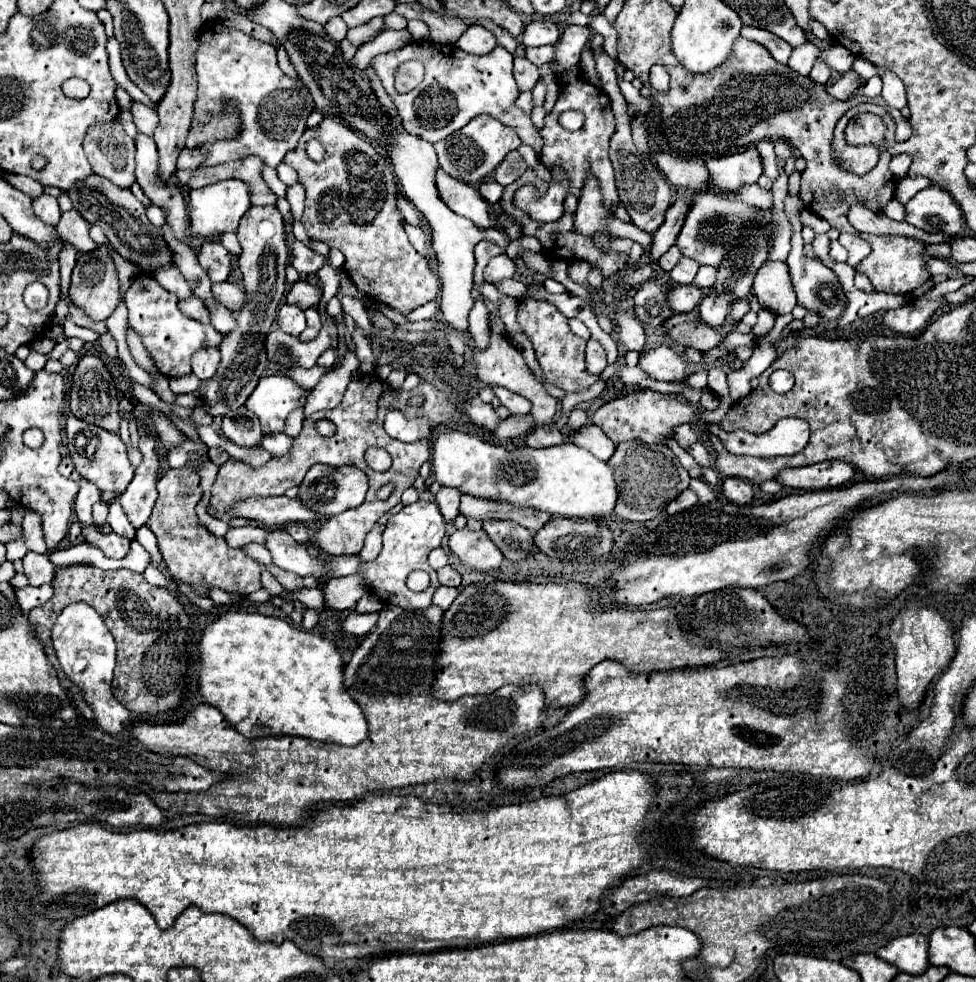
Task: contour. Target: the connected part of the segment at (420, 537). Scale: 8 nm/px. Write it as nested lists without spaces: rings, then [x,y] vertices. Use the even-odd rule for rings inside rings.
[[[417,500],[415,504],[405,506],[399,514],[391,516],[385,528],[385,540],[383,540],[383,550],[373,562],[363,562],[359,556],[325,556],[325,580],[331,578],[341,578],[341,576],[351,576],[351,574],[363,574],[369,590],[377,594],[385,604],[401,606],[401,608],[429,608],[431,606],[431,596],[435,588],[439,586],[437,572],[429,566],[427,556],[433,548],[441,546],[441,540],[447,532],[447,524],[437,508],[435,502],[423,502]],[[413,570],[425,570],[431,574],[431,584],[423,592],[411,592],[405,584],[409,572]]]

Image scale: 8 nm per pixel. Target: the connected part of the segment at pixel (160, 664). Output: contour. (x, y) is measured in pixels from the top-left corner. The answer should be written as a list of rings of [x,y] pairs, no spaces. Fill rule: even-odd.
[[[91,564],[57,568],[51,586],[53,598],[43,606],[33,608],[27,618],[33,634],[43,644],[49,664],[55,670],[59,670],[59,664],[51,646],[51,626],[65,606],[73,602],[85,602],[103,616],[115,638],[117,663],[111,684],[113,696],[135,714],[161,714],[179,706],[185,686],[181,670],[187,670],[185,638],[189,618],[175,596],[169,594],[169,590],[147,584],[137,572],[101,570]]]

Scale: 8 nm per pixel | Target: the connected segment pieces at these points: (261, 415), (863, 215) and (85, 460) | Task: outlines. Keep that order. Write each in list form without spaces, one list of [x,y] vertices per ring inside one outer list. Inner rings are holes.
[[[267,376],[259,380],[257,388],[245,402],[245,408],[259,418],[263,434],[283,432],[287,414],[305,406],[307,394],[309,390],[299,388],[285,376]]]
[[[855,204],[849,210],[847,218],[853,224],[853,228],[857,232],[863,232],[863,234],[899,234],[899,236],[909,236],[909,238],[915,238],[915,240],[921,240],[921,242],[929,242],[929,244],[949,242],[951,240],[949,234],[923,232],[919,228],[913,228],[911,224],[889,220],[881,212],[871,212],[863,204]]]
[[[75,416],[67,418],[67,426],[65,426],[67,438],[69,438],[69,454],[73,458],[75,470],[89,480],[91,484],[95,484],[101,490],[101,502],[109,504],[113,502],[119,494],[125,492],[125,488],[129,486],[129,482],[133,480],[133,466],[129,464],[127,452],[125,452],[125,444],[119,438],[119,434],[115,432],[107,432],[105,428],[97,428],[93,424],[85,424],[83,420],[77,420]]]

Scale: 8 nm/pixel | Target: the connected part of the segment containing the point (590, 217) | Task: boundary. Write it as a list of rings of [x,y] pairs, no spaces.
[[[595,178],[585,180],[583,196],[579,198],[579,206],[575,212],[573,228],[577,234],[593,236],[601,228],[609,228],[615,236],[631,238],[643,246],[643,264],[651,264],[651,234],[639,230],[635,224],[625,224],[615,216],[607,214],[607,208],[601,204],[601,192]]]

